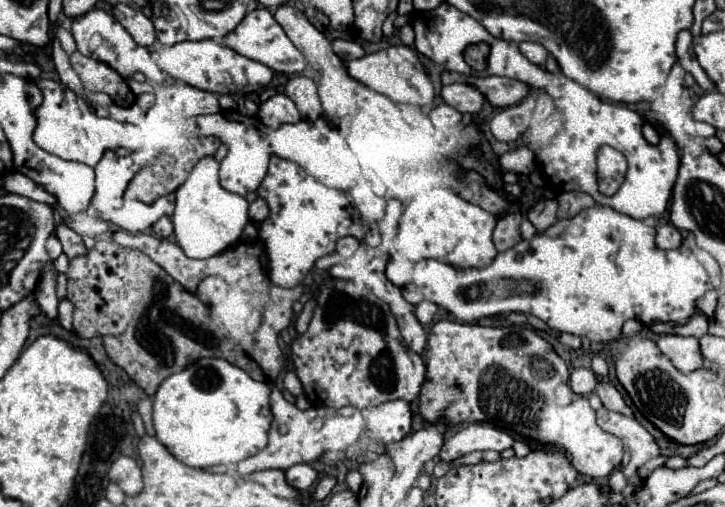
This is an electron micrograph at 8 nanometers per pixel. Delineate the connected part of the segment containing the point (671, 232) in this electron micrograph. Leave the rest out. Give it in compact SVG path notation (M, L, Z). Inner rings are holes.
M660 226L656 230L656 246L660 250L674 250L674 248L680 248L680 244L682 244L682 236L680 236L678 228Z

